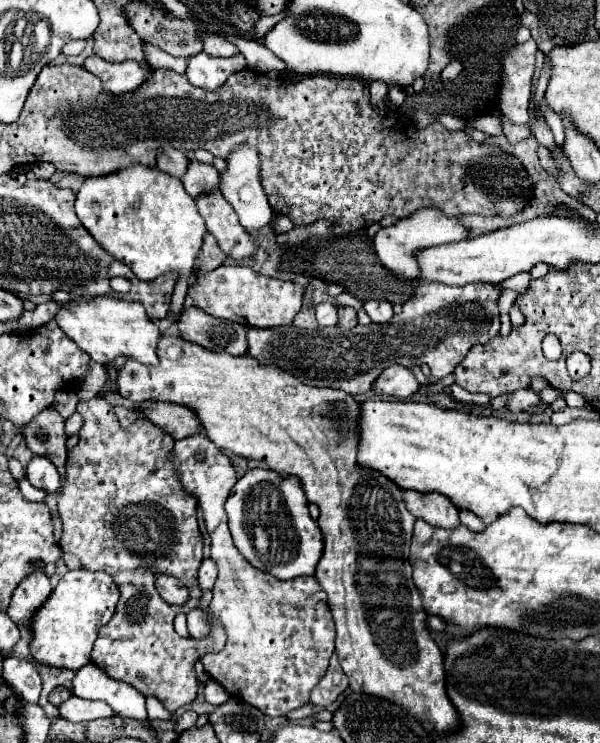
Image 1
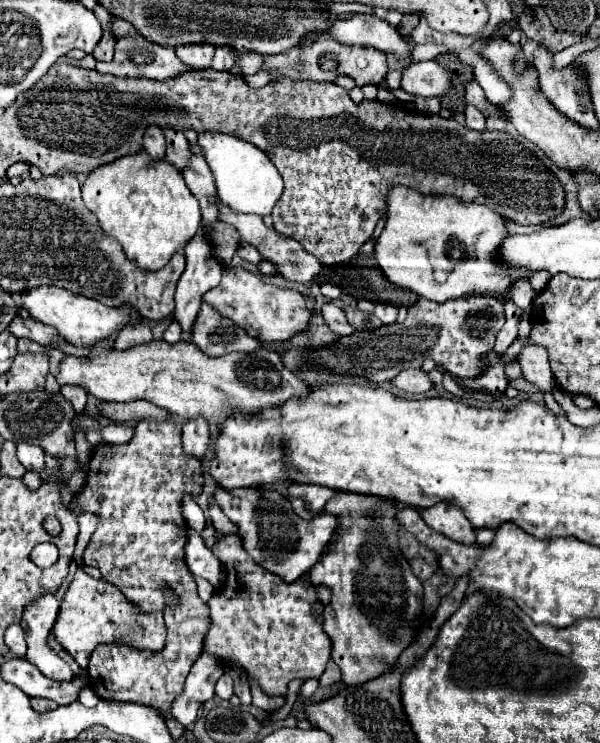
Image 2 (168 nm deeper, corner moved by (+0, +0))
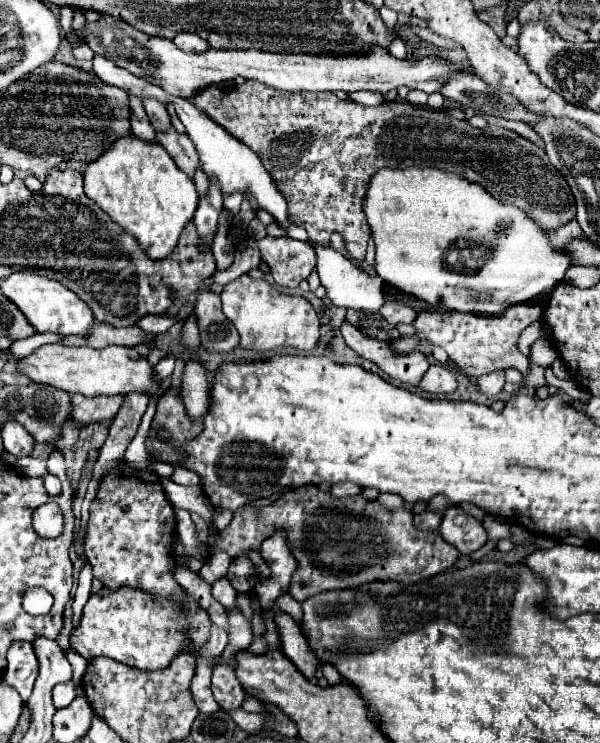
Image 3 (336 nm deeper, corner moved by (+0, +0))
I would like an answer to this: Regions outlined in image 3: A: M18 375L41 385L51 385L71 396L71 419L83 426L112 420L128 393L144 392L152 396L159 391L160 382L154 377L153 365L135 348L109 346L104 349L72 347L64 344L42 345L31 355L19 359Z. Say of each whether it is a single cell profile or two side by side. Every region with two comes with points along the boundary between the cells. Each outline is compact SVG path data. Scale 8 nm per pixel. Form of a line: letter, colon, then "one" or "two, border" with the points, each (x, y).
A: two, border (71, 396), (74, 393), (86, 396), (115, 394), (124, 396)

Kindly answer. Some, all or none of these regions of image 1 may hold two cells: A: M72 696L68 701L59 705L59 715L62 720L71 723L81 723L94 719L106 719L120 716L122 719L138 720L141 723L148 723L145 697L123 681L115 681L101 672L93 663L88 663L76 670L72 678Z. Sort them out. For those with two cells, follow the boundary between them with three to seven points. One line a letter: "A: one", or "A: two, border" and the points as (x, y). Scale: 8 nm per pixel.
A: two, border (72, 696), (104, 701), (117, 715)

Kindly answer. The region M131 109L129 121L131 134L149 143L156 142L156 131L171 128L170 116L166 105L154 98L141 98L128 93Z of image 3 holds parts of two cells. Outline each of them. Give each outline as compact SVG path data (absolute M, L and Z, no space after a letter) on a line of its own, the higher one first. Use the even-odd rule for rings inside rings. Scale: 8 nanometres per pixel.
M128 93L128 97L129 107L131 109L129 115L131 134L149 143L156 142L156 130L152 128L148 115L146 115L142 98L132 93Z
M150 97L142 98L142 103L154 130L163 132L171 128L171 117L168 115L169 113L166 111L167 108L164 103Z

